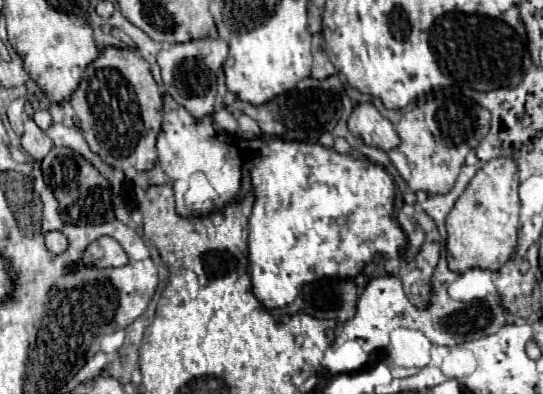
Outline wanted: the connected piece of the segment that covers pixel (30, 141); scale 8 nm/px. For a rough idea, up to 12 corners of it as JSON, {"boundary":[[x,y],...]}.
{"boundary":[[33,119],[25,121],[23,149],[43,161],[53,149],[51,137]]}

